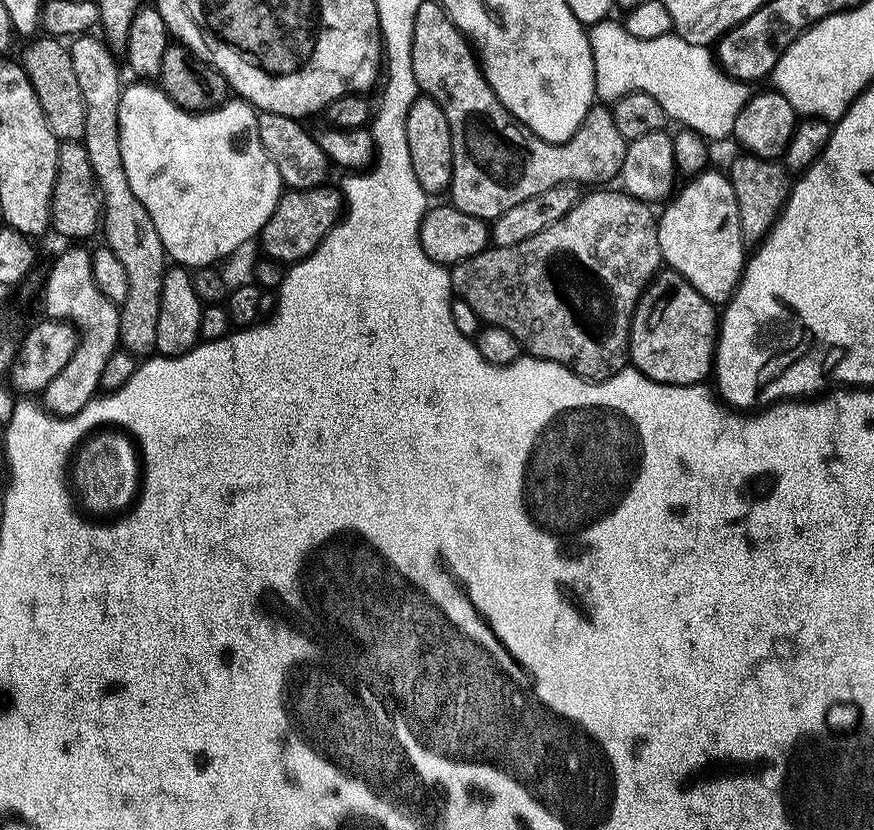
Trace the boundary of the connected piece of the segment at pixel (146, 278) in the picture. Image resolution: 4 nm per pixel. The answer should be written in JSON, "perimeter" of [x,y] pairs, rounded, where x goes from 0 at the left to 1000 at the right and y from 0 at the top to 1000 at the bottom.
{"perimeter":[[[141,205],[113,208],[114,234],[119,237],[119,259],[117,261],[117,284],[120,284],[121,296],[135,306],[135,316],[149,330],[149,354],[137,371],[137,412],[141,423],[154,429],[157,435],[164,436],[180,428],[181,417],[181,383],[185,378],[188,363],[188,335],[195,322],[192,306],[185,296],[185,287],[181,287],[181,276],[176,273],[176,263],[167,258],[167,248],[158,243],[153,229],[149,229],[149,214],[144,214]]]}

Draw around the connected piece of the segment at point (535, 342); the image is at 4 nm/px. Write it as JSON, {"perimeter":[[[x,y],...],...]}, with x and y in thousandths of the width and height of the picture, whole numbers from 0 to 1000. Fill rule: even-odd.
{"perimeter":[[[677,229],[673,237],[665,246],[659,246],[650,255],[646,265],[641,265],[637,270],[628,272],[624,280],[613,280],[605,289],[597,288],[589,292],[584,300],[559,298],[557,304],[547,306],[533,316],[521,319],[516,324],[517,351],[547,383],[558,393],[566,393],[588,402],[593,407],[596,420],[603,428],[613,429],[618,434],[628,434],[635,439],[644,437],[645,442],[658,448],[665,458],[675,458],[680,463],[688,463],[698,455],[703,455],[708,448],[714,447],[721,439],[721,407],[723,406],[723,382],[728,380],[728,370],[732,366],[732,359],[737,355],[739,340],[745,340],[755,331],[760,318],[760,307],[755,300],[755,272],[752,257],[746,257],[740,245],[720,236],[717,230],[691,231],[696,229]],[[644,304],[651,304],[654,313],[632,313],[635,308],[641,308]]]}

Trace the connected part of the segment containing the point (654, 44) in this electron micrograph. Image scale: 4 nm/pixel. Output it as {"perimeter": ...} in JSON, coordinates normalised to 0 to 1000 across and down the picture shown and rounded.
{"perimeter":[[[690,24],[675,39],[682,114],[688,122],[704,123],[717,112],[739,112],[756,124],[765,146],[775,145],[779,155],[797,159],[812,171],[834,167],[841,160],[842,143],[856,127],[858,110],[841,96],[841,90],[832,92],[819,78],[814,57],[791,53],[772,41],[733,48],[725,46],[713,28],[703,25]]]}

